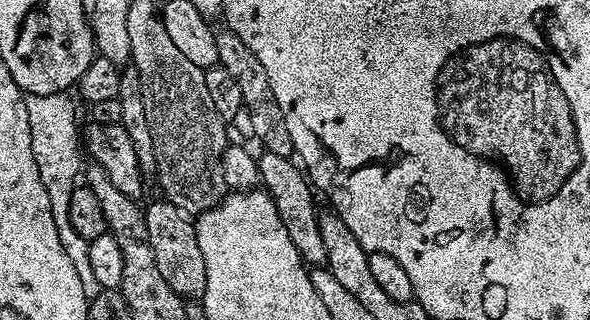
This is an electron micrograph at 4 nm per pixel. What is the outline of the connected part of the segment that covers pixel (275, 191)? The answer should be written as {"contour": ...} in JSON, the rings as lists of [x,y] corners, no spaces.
{"contour":[[[264,150],[259,155],[258,163],[259,181],[274,200],[274,208],[278,208],[278,217],[282,220],[282,228],[286,228],[290,240],[294,240],[294,248],[298,248],[309,267],[323,267],[326,263],[326,244],[322,240],[320,214],[316,210],[317,195],[308,175],[292,158],[274,156],[274,152],[269,150]]]}

